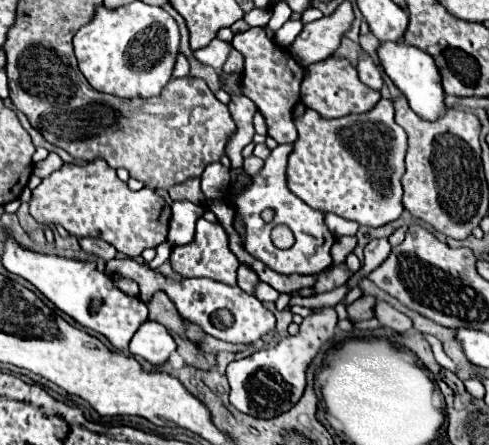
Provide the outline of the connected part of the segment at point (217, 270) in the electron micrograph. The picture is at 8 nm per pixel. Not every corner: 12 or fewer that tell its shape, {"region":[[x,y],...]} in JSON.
{"region":[[197,220],[191,244],[171,250],[183,278],[237,282],[239,262],[219,222]]}

